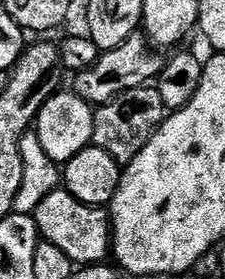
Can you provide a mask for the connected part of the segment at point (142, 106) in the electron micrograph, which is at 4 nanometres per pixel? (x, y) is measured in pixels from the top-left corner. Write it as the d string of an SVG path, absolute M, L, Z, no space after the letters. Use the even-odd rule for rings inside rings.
M153 84L141 85L132 91L124 91L118 97L113 97L107 105L100 105L94 109L94 140L92 143L108 151L112 159L116 159L119 165L125 167L132 159L136 159L136 155L140 155L140 151L144 151L152 135L156 135L158 128L166 122L167 116L168 110L164 99L160 99L160 91Z

